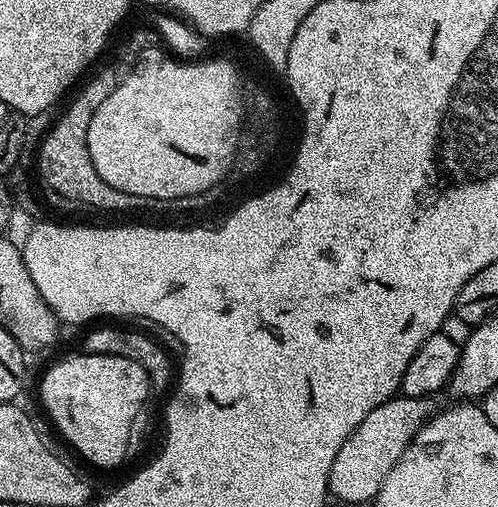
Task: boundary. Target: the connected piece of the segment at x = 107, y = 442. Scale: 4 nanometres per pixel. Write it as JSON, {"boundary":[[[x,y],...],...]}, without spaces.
{"boundary":[[[77,352],[56,362],[40,382],[40,398],[60,434],[96,466],[120,466],[132,450],[132,429],[148,402],[148,374],[126,356]]]}

